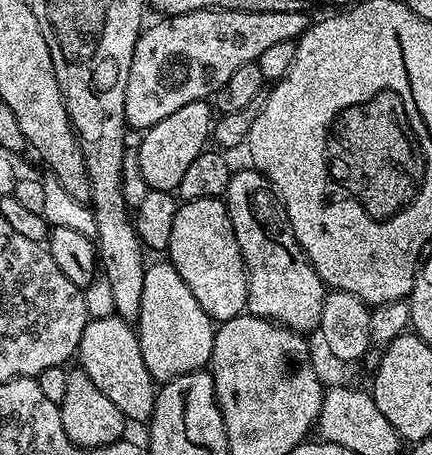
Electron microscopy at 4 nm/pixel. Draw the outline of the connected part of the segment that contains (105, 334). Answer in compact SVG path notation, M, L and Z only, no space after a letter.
M114 315L90 318L81 335L77 365L85 371L85 375L89 375L89 379L93 379L94 385L101 390L101 395L106 395L128 422L150 422L155 406L157 382L149 375L145 359L141 359L139 334L130 322Z

